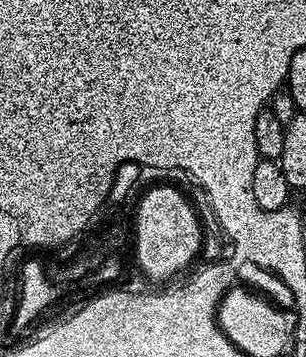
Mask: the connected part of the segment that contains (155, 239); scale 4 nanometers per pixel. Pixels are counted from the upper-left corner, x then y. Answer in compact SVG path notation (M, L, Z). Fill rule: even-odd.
M161 173L157 179L157 189L153 189L153 213L147 220L140 222L137 238L139 239L139 263L147 263L147 271L153 277L171 275L171 271L179 271L187 259L195 259L197 255L207 252L206 246L199 243L199 227L195 215L195 195L193 189L187 189L185 183L175 181L175 173Z

